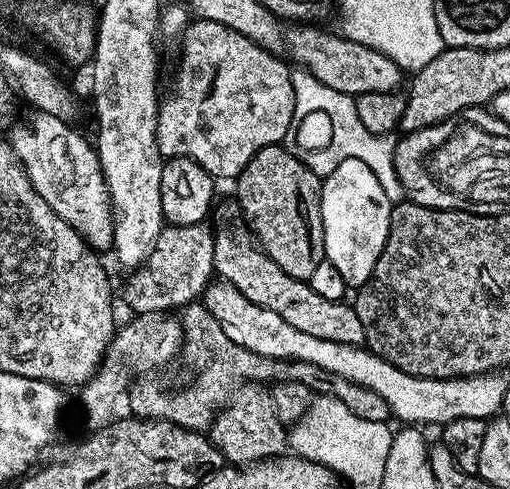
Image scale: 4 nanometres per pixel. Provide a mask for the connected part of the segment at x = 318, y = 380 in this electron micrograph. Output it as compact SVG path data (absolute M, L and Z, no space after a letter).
M193 302L183 307L180 315L182 326L182 346L180 361L182 366L176 380L174 392L154 392L150 396L151 417L170 420L176 426L193 432L205 433L215 416L226 407L232 393L243 382L281 382L291 380L308 386L311 393L335 396L356 418L368 418L368 422L387 423L391 419L390 407L372 390L356 382L334 376L331 372L320 370L299 360L273 360L267 356L244 349L224 334L223 327L212 318L204 304Z

